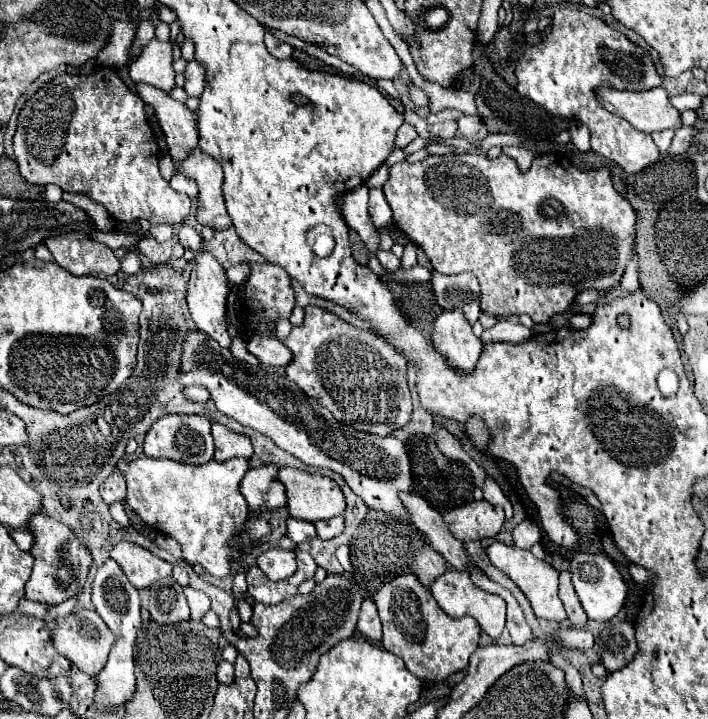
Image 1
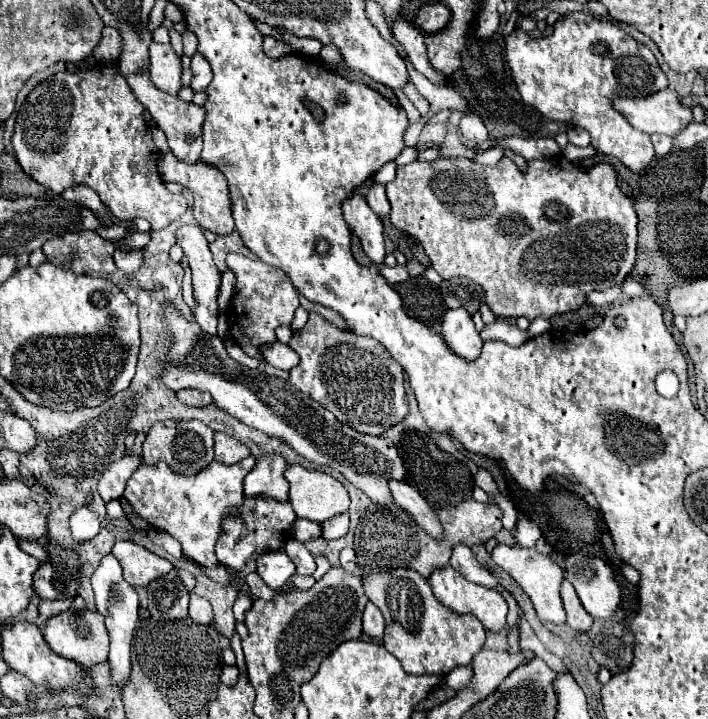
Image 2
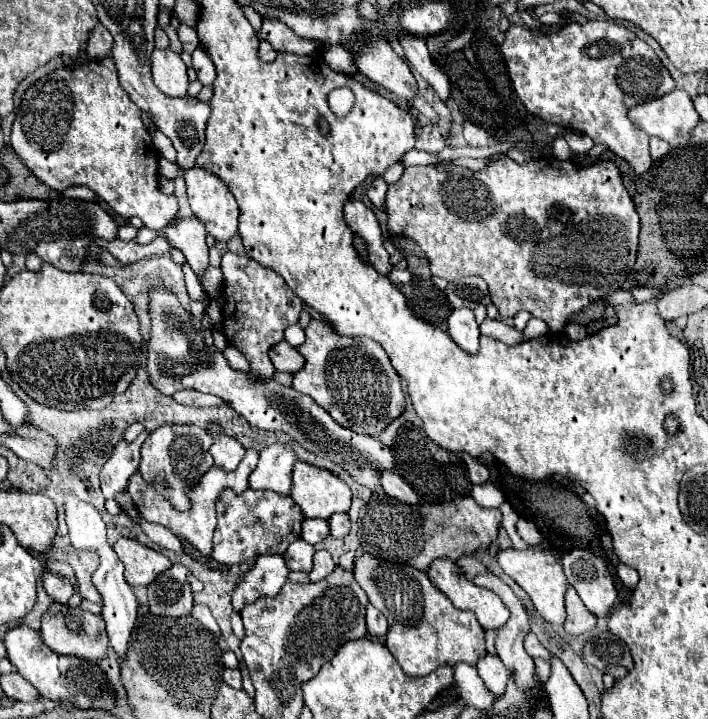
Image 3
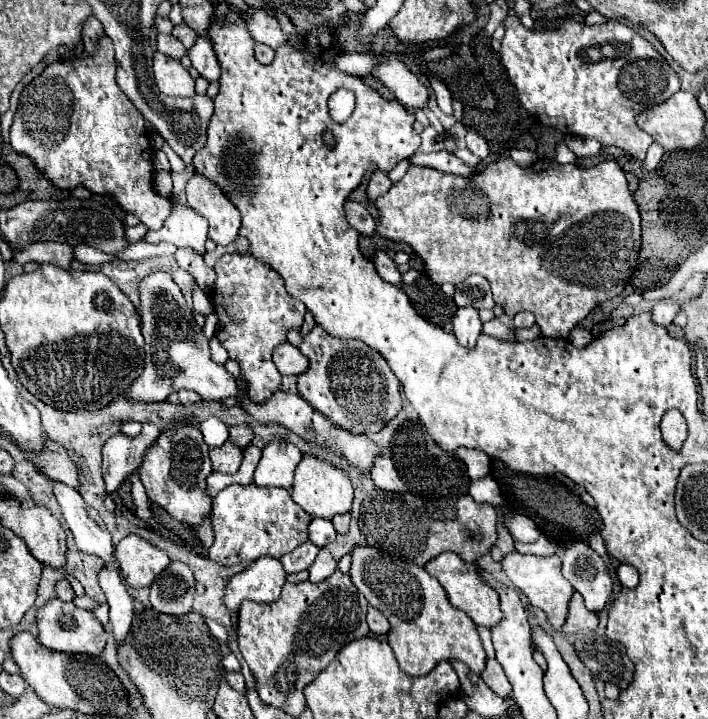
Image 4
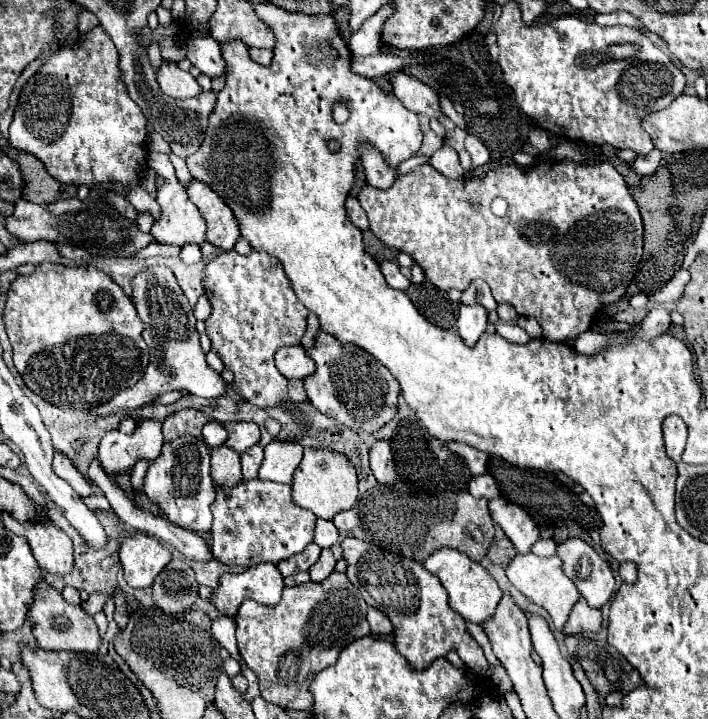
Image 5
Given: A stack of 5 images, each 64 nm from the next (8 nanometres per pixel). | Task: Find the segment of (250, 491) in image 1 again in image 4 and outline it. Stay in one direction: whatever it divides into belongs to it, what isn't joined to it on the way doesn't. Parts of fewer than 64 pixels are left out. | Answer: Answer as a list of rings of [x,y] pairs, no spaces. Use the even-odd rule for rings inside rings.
[[[270,442],[262,450],[262,458],[254,472],[256,486],[278,486],[290,488],[294,468],[302,460],[300,450],[288,442]]]

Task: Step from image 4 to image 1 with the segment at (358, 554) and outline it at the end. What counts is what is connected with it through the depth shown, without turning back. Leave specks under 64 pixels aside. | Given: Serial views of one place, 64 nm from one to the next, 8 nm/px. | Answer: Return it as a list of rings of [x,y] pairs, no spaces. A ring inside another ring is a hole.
[[[402,574],[386,582],[376,592],[374,604],[384,626],[384,648],[400,656],[406,668],[424,682],[441,683],[454,672],[464,670],[470,654],[478,648],[480,626],[476,620],[472,620],[472,616],[450,618],[414,574]]]

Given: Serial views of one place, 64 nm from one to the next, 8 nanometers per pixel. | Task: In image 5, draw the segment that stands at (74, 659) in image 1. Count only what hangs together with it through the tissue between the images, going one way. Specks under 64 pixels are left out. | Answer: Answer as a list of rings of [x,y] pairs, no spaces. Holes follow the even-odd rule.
[[[44,580],[38,582],[34,590],[34,602],[30,606],[30,618],[34,622],[34,636],[38,646],[44,650],[70,650],[70,652],[98,652],[102,636],[92,616],[88,616],[80,606],[68,604],[60,592],[50,588]]]

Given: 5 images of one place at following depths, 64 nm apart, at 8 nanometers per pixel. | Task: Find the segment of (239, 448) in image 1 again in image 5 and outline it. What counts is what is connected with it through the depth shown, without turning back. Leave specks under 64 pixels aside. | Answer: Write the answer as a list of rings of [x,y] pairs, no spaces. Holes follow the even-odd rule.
[[[228,446],[214,448],[212,452],[212,478],[222,486],[234,486],[240,482],[240,454]]]

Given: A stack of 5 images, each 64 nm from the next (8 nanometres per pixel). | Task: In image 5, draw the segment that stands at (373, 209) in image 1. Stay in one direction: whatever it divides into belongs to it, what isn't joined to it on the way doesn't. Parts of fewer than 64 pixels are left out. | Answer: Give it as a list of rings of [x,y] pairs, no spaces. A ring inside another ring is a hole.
[[[362,146],[362,166],[366,170],[366,180],[372,188],[388,190],[396,180],[396,170],[386,166],[382,154],[372,146]]]

